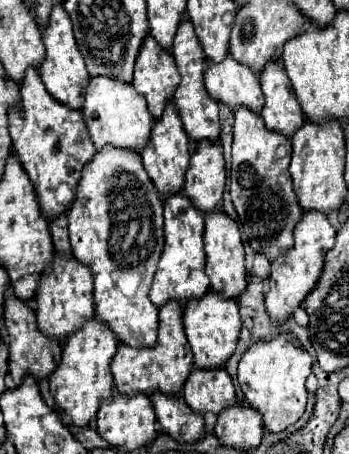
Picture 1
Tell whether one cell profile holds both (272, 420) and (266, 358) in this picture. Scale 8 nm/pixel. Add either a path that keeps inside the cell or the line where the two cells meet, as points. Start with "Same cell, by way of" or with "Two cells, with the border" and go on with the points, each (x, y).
Same cell, by way of (276, 421)

